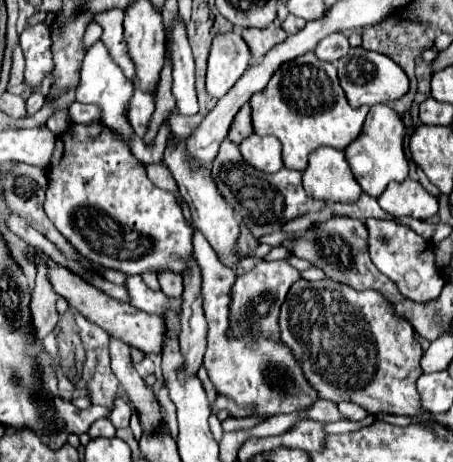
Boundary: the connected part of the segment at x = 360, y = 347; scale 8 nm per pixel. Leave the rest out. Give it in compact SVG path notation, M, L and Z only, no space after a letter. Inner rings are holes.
M299 279L287 293L287 299L281 307L281 315L279 315L279 327L281 327L281 341L285 341L295 359L299 361L299 365L303 367L303 373L305 377L309 379L309 383L319 391L319 397L323 399L329 399L333 403L339 403L339 401L351 401L363 409L367 409L367 413L393 413L393 415L417 415L421 413L421 407L419 407L419 393L415 389L415 381L419 379L419 375L423 373L421 371L421 355L423 355L423 349L415 337L415 329L403 321L401 317L395 317L395 313L391 313L391 303L379 293L379 291L355 291L351 289L349 285L343 285L343 283L337 283L337 281L331 281L331 279L323 279L323 281L307 281L307 279Z

